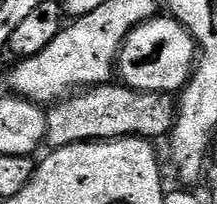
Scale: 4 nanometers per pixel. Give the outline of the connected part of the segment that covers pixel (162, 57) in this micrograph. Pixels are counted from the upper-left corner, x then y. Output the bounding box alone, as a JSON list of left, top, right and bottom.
[117,16,197,94]

